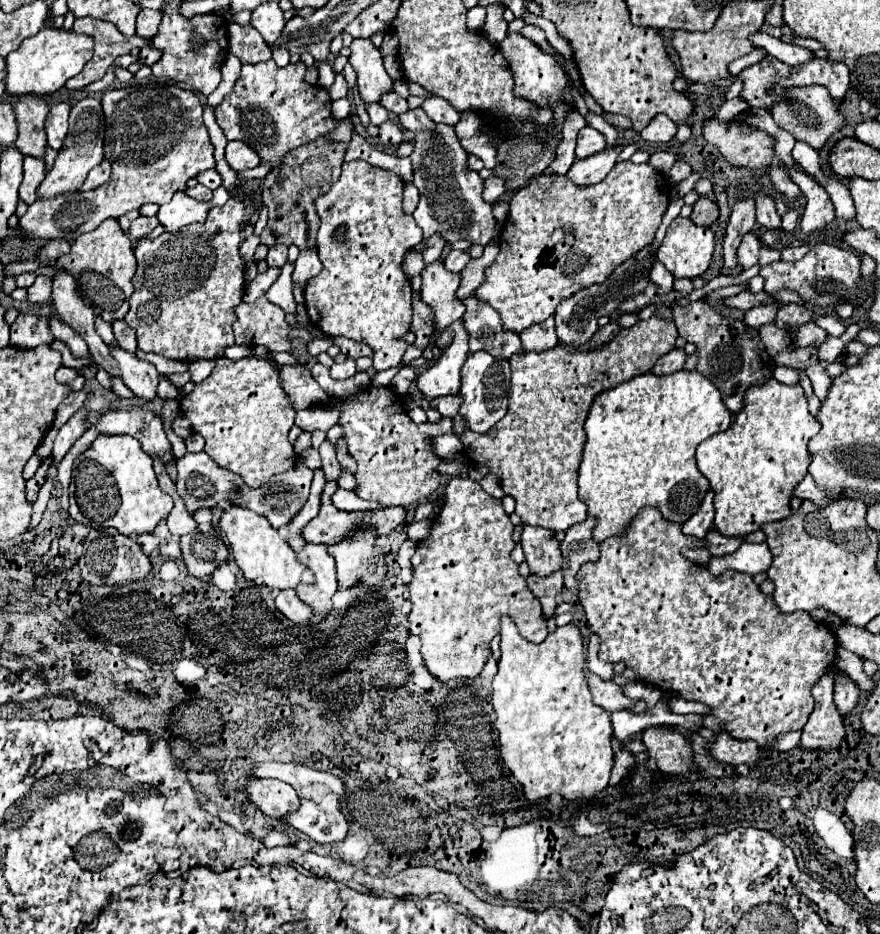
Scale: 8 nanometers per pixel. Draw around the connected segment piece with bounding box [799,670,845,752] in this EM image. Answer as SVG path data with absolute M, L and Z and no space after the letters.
M827 670L823 678L813 688L815 710L809 722L803 726L799 746L803 750L823 750L829 752L839 746L845 736L843 718L833 704L833 670Z

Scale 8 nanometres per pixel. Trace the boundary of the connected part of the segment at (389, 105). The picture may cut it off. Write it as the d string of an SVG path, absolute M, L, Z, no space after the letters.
M387 92L383 98L381 98L381 106L385 106L389 112L393 114L401 114L401 112L407 112L409 106L407 106L407 100L401 98L397 92Z

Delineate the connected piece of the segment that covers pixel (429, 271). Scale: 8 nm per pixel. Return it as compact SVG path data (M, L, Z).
M439 260L427 266L421 272L421 276L423 286L419 298L433 310L433 328L435 328L433 342L437 348L445 350L453 340L453 332L449 330L449 326L461 320L465 314L463 302L455 298L455 290L461 284L461 276L449 272Z

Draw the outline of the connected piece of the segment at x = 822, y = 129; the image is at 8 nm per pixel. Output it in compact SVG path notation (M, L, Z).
M807 86L807 88L791 88L785 92L781 104L777 104L777 108L771 108L775 122L785 128L787 132L791 132L797 140L809 142L813 148L823 148L825 142L829 140L831 134L835 134L837 130L841 130L847 120L841 116L841 112L837 110L837 106L833 104L833 98L829 96L829 92L821 86Z

